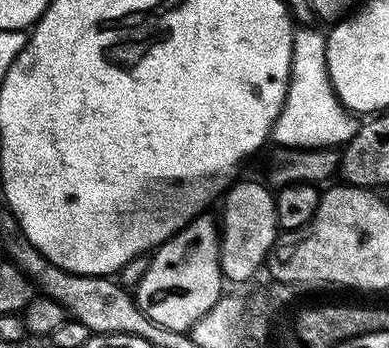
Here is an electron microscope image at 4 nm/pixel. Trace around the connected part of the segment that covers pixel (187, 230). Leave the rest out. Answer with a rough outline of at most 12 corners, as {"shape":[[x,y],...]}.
{"shape":[[194,219],[135,288],[175,332],[223,298],[221,229]]}

